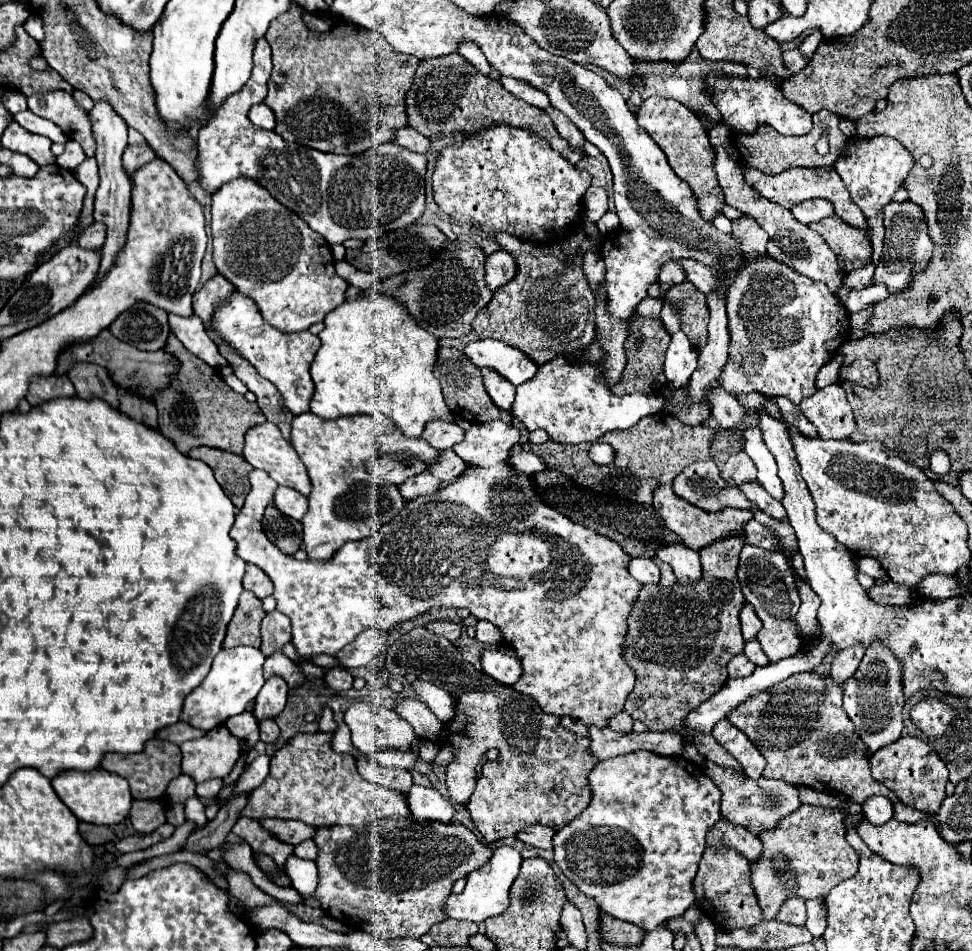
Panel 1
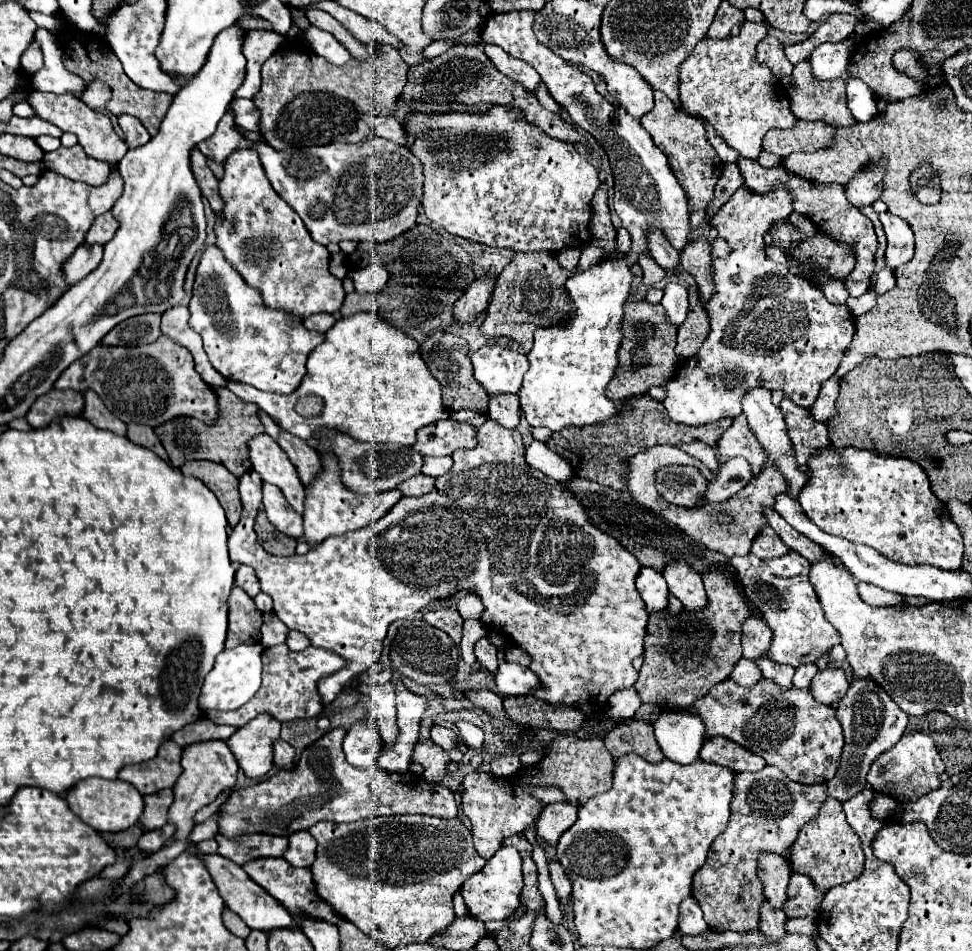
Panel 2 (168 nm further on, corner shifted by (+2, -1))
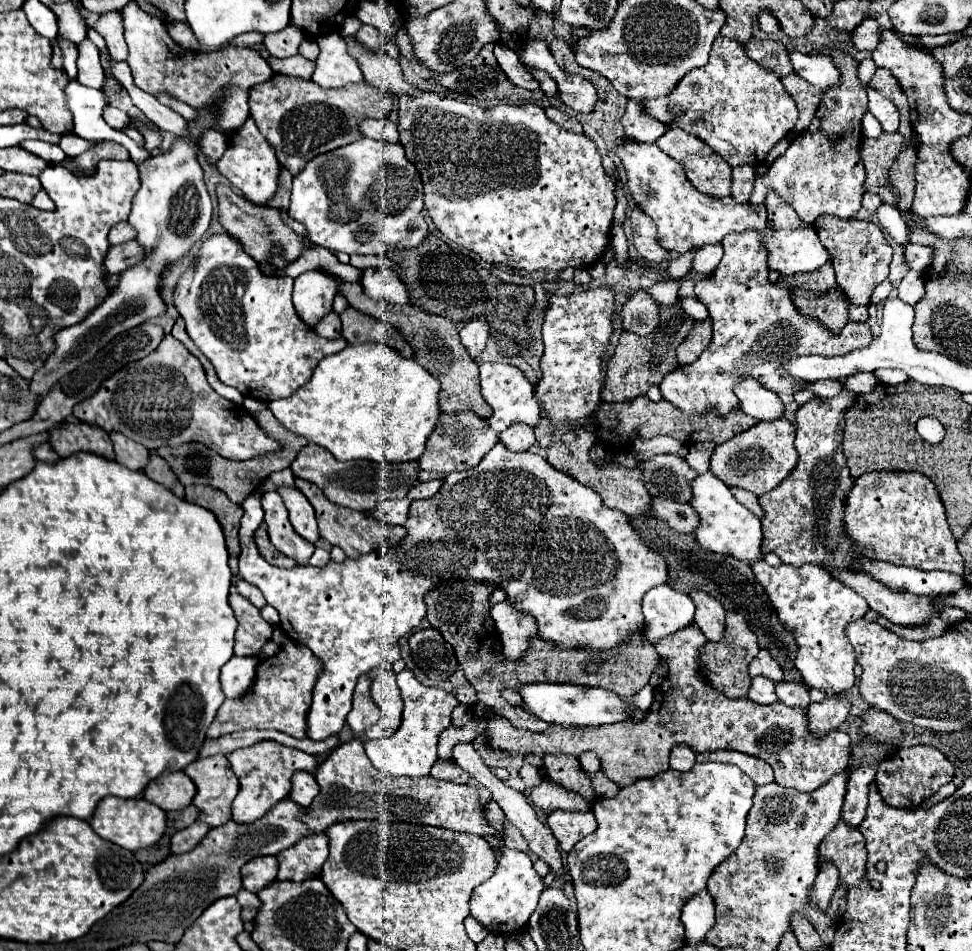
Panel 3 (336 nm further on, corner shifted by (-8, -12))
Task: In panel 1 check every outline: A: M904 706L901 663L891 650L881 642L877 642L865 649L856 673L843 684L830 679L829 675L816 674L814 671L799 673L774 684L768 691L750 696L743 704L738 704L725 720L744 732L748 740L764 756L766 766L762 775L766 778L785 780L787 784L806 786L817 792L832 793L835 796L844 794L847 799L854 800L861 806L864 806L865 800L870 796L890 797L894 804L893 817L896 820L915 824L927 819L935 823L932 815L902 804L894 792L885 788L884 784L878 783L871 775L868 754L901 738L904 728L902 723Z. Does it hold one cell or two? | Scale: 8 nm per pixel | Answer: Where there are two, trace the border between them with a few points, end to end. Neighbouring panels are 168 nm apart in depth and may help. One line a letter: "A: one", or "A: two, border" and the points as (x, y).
A: two, border (843, 684), (841, 707), (853, 724), (855, 733), (868, 753)

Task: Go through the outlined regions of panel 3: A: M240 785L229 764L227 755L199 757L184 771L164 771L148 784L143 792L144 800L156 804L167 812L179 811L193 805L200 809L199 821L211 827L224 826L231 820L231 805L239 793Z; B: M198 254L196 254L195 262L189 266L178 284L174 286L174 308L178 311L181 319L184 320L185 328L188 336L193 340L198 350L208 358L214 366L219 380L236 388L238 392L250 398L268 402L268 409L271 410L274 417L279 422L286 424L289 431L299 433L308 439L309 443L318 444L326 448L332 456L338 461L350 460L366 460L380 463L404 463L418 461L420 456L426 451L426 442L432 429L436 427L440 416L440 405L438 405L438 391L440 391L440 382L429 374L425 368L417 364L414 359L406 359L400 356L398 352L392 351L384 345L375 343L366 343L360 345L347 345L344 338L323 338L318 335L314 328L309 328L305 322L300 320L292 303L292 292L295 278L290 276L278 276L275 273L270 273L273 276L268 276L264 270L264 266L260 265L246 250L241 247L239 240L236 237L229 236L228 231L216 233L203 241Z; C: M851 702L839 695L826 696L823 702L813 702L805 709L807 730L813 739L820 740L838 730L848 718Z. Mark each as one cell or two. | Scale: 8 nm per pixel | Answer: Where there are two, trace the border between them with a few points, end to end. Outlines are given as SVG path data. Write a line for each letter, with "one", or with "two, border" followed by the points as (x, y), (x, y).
A: two, border (182, 771), (196, 788), (195, 795), (192, 798), (193, 804)
B: two, border (347, 345), (336, 353), (326, 355), (315, 366), (309, 379), (291, 394), (268, 402)
C: one

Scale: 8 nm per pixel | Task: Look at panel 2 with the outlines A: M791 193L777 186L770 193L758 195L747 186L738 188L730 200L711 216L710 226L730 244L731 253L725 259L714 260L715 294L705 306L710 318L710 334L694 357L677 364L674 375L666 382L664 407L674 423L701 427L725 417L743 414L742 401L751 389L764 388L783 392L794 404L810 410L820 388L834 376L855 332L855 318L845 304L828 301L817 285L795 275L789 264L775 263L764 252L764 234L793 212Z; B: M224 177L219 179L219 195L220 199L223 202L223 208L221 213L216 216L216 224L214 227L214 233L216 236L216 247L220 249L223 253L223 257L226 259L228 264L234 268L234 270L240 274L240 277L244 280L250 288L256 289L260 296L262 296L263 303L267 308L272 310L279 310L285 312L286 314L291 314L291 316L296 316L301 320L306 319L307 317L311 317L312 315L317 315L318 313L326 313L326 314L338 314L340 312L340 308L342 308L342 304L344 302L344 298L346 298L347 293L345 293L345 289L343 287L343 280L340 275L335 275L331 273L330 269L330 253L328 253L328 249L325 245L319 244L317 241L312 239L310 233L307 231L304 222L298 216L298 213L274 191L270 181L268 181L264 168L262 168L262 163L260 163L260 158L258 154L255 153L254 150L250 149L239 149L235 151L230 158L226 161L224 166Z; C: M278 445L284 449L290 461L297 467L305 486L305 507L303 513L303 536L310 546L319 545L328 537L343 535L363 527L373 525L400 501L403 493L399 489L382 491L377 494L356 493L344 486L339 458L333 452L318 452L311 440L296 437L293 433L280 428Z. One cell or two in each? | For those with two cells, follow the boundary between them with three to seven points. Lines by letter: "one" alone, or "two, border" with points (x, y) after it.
A: one
B: one
C: two, border (320, 453), (318, 455), (319, 467), (317, 472), (306, 486)

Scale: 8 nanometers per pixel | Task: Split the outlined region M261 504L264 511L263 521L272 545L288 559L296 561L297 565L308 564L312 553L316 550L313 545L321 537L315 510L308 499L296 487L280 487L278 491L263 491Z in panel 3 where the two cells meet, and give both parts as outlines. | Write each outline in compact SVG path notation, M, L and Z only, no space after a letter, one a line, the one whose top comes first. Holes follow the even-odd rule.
M280 487L277 491L284 500L290 523L299 536L310 544L321 537L315 510L308 499L296 487Z
M263 491L261 504L264 511L263 521L267 525L272 545L282 555L296 561L297 565L308 564L316 547L294 530L282 496L277 491Z

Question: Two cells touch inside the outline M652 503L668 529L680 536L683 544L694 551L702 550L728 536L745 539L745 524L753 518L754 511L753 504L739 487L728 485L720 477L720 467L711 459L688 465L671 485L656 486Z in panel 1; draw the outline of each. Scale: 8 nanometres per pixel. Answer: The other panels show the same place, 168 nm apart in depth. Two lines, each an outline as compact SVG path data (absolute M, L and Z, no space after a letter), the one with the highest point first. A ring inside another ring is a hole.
M711 459L688 465L674 478L671 488L682 500L705 512L719 512L726 507L753 508L739 487L728 485L720 477L720 467Z
M659 485L653 490L652 503L658 515L664 519L664 523L671 532L680 536L683 544L691 550L699 551L716 541L728 538L728 536L737 536L745 539L745 524L753 518L754 508L740 509L726 507L719 512L705 512L702 508L697 508L694 504L682 500L672 490L671 485Z

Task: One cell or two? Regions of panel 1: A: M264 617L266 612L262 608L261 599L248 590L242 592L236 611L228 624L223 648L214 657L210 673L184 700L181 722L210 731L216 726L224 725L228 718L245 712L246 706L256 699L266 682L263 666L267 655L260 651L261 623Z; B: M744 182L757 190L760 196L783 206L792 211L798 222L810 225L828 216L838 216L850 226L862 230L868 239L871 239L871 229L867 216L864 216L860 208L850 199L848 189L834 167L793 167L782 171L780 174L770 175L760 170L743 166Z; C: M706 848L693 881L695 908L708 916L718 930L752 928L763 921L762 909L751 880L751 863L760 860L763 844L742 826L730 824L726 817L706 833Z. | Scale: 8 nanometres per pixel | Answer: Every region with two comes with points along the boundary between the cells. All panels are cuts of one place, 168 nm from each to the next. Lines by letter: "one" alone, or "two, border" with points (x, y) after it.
A: two, border (223, 648), (231, 648), (236, 645), (252, 645), (259, 649)
B: two, border (790, 209), (800, 201), (819, 197), (827, 199), (831, 203), (834, 214)
C: two, border (707, 845), (730, 845), (739, 851), (750, 863)

